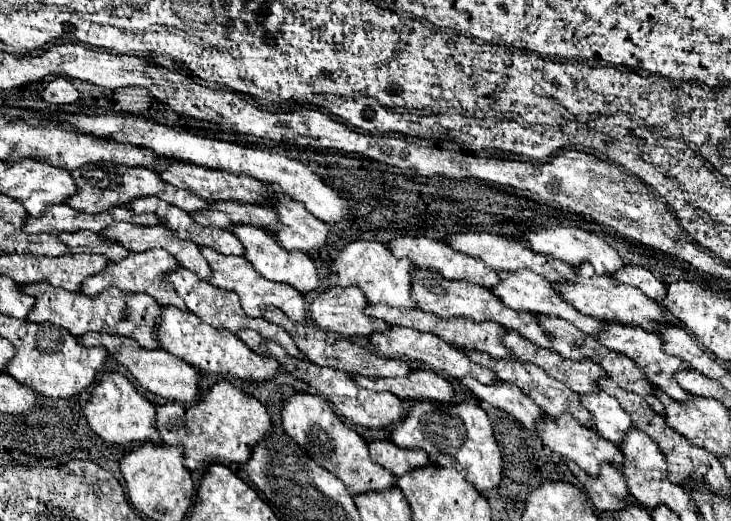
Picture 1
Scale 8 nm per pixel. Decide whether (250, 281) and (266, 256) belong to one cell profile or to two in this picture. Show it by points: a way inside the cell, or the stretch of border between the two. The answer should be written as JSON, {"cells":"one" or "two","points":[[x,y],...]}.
{"cells":"two","points":[[244,256],[261,277],[269,281],[291,285],[291,287],[294,287],[299,293],[303,294]]}

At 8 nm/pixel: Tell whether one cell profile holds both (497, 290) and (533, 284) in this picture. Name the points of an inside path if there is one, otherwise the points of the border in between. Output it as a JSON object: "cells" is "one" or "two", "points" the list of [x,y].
{"cells":"one","points":[[517,283]]}

